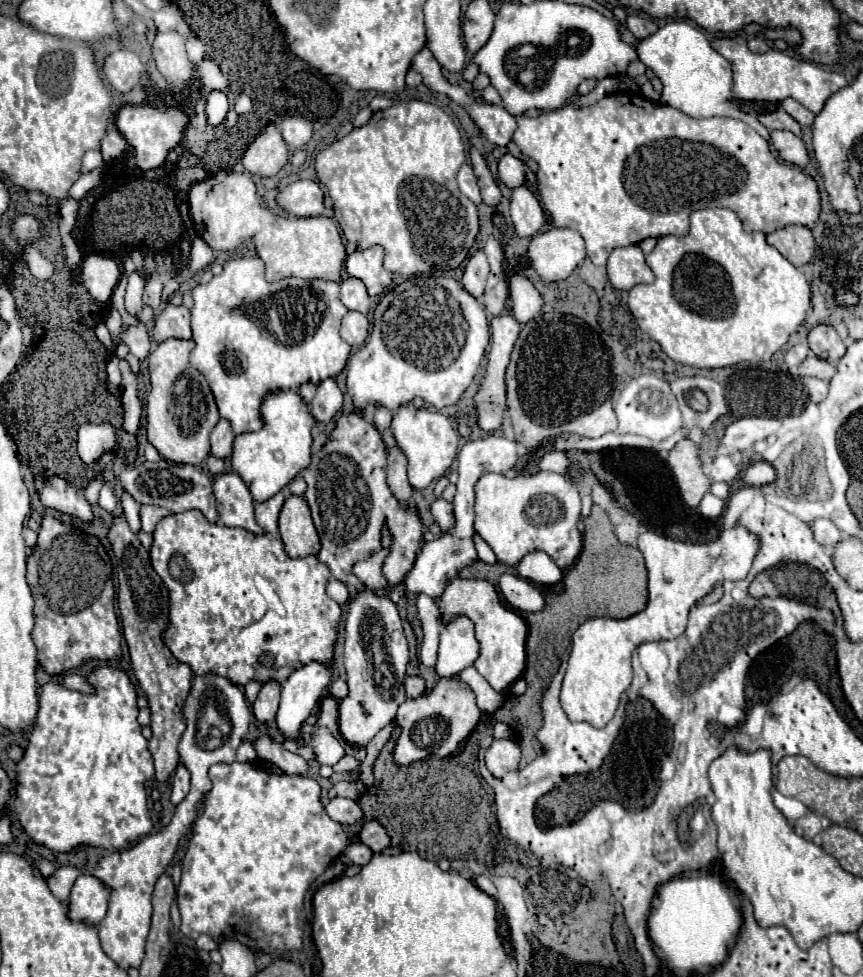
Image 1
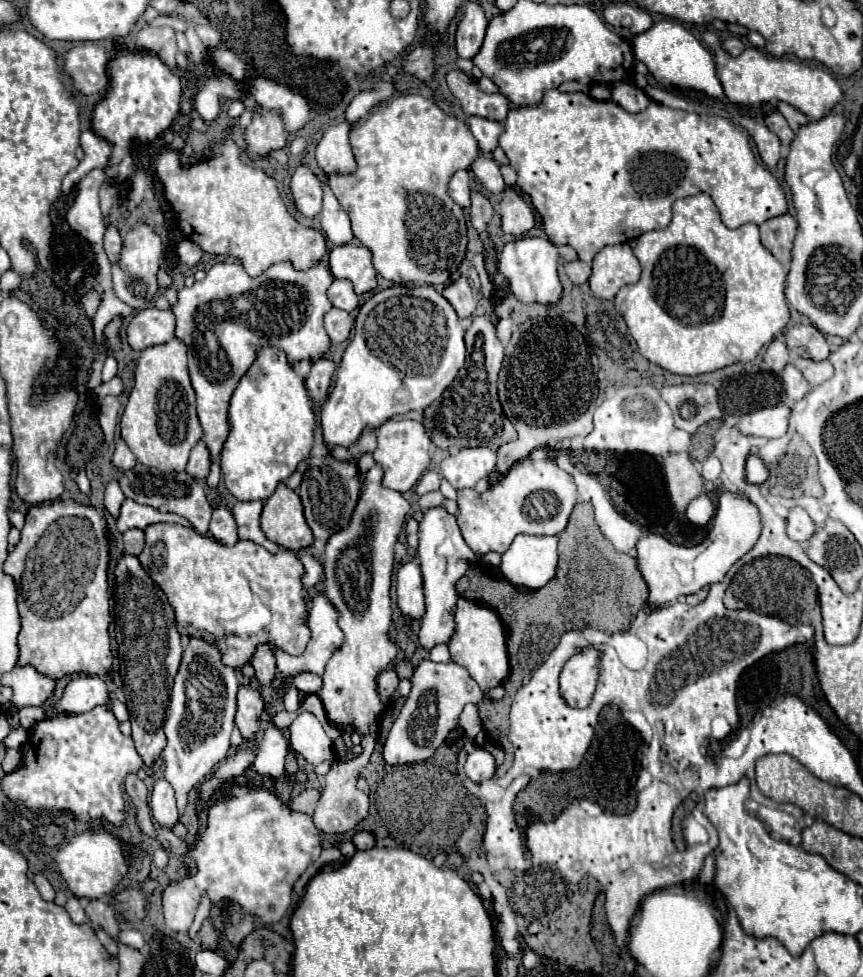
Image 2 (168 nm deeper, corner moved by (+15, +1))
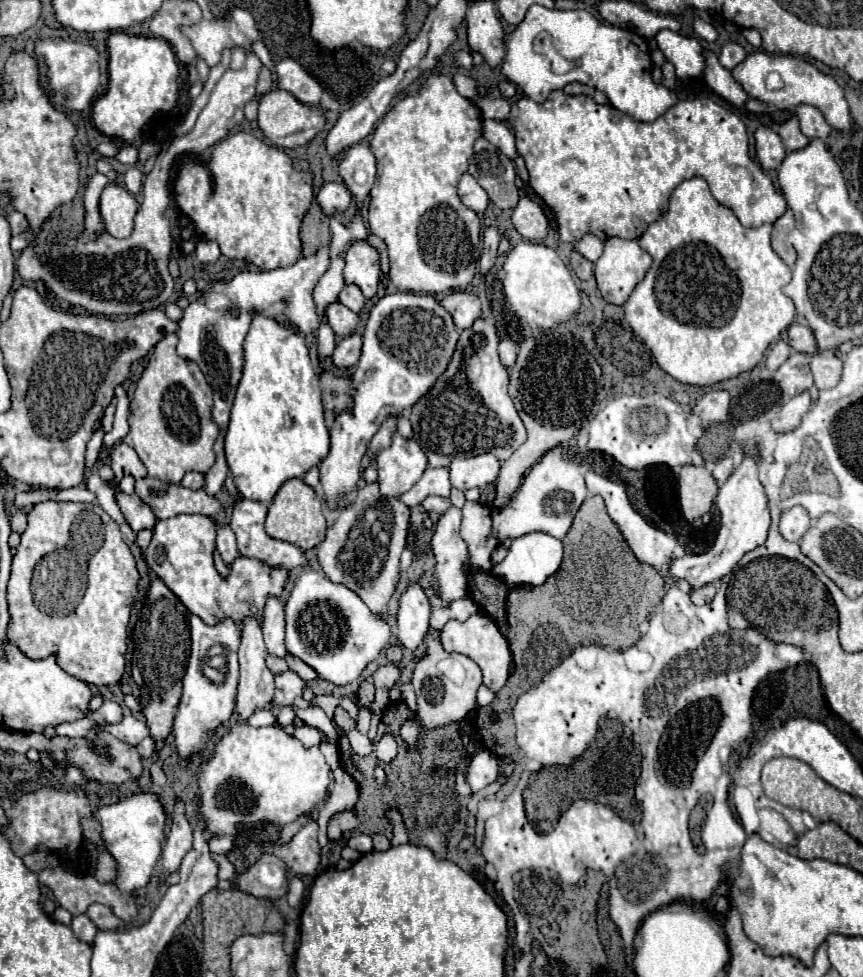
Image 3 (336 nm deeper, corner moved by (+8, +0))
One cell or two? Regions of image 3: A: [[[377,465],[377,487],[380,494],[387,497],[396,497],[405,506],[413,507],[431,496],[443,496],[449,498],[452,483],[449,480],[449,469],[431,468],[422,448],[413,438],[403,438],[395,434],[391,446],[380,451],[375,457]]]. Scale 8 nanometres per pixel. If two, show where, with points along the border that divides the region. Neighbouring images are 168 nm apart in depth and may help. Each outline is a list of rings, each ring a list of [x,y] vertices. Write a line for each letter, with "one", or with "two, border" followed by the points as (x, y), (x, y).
A: two, border (429, 467), (421, 474), (412, 487), (398, 497)

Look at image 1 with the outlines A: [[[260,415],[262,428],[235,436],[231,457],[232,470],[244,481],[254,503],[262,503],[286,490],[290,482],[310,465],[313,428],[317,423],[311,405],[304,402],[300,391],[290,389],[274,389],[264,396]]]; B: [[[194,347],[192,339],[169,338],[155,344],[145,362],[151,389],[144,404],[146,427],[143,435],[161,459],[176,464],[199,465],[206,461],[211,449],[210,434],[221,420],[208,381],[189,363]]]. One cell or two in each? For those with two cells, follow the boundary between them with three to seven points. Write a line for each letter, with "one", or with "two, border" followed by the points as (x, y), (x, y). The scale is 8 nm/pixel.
A: one
B: one

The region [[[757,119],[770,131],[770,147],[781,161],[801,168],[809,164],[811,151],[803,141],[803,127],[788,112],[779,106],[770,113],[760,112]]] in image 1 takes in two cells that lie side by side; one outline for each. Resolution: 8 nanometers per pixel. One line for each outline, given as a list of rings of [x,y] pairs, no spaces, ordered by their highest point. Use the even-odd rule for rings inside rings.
[[[779,106],[779,108],[770,113],[761,113],[758,114],[757,118],[763,126],[768,128],[768,131],[772,130],[788,130],[795,134],[795,136],[802,137],[803,127],[801,124],[794,120],[788,112],[785,112],[784,109]]]
[[[778,129],[770,131],[770,140],[770,147],[781,161],[801,168],[809,164],[811,151],[802,137]]]

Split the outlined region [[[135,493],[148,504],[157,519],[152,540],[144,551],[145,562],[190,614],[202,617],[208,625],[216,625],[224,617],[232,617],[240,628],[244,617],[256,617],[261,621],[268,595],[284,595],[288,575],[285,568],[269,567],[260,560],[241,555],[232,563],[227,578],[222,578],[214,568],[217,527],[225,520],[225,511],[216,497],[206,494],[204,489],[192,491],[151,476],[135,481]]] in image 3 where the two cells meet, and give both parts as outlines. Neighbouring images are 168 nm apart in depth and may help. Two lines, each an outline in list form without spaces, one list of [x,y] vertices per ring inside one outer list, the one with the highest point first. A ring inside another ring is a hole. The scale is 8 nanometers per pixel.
[[[146,476],[135,481],[135,493],[152,509],[157,521],[178,514],[204,514],[211,516],[217,524],[225,520],[225,511],[219,500],[206,494],[204,489],[192,491]]]
[[[178,514],[157,521],[152,540],[144,551],[145,562],[190,614],[202,617],[202,621],[208,625],[216,625],[224,617],[232,617],[240,628],[244,617],[256,617],[261,621],[268,595],[284,595],[288,570],[269,567],[260,560],[240,555],[232,563],[229,576],[222,578],[214,568],[213,560],[218,525],[211,516],[204,514]]]

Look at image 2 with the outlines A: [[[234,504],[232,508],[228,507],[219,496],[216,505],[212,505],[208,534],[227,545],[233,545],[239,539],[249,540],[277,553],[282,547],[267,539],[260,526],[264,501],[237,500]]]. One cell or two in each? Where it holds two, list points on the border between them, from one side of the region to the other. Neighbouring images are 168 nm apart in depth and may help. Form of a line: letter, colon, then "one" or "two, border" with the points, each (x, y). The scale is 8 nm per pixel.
A: two, border (231, 508), (230, 511), (236, 523), (239, 538)

